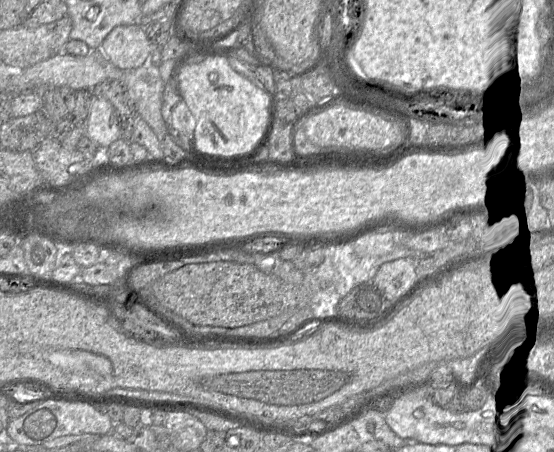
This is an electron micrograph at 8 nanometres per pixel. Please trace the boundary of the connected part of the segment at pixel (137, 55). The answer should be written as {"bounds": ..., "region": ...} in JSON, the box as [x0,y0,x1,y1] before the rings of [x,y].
{"bounds":[101,23,153,69],"region":[[[139,23],[113,28],[101,44],[101,51],[120,69],[134,69],[148,63],[153,44]]]}

